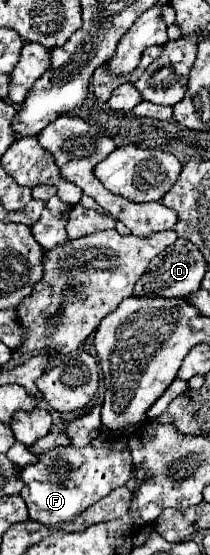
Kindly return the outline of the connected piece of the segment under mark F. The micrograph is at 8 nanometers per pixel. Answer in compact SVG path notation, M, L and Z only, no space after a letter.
M106 435L104 439L94 439L86 449L74 449L70 445L58 447L48 455L40 455L40 463L22 469L20 477L24 481L24 489L20 497L26 501L32 521L52 527L56 523L72 521L74 517L84 513L84 509L104 499L112 489L126 485L132 469L134 463L126 445L126 435L124 443L122 439L116 443Z

